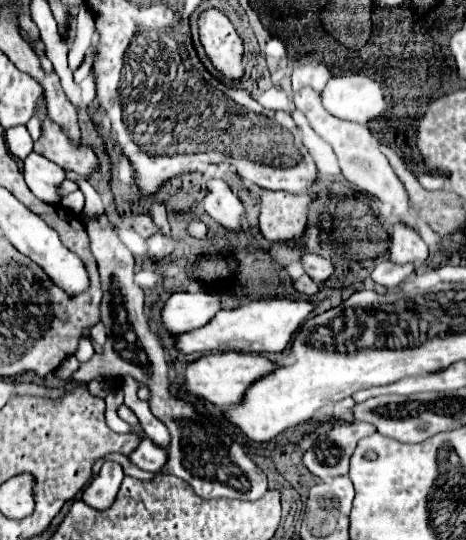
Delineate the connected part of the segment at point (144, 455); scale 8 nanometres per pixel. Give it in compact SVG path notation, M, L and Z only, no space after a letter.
M142 439L140 445L128 455L128 459L138 469L156 473L162 469L162 463L166 463L166 449L150 443L150 439Z

